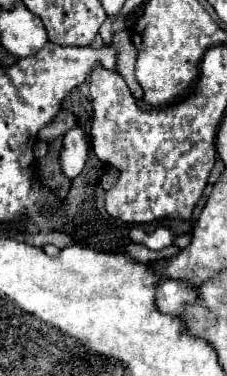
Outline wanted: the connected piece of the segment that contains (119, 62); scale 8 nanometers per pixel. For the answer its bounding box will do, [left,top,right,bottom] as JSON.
[112,33,142,99]

